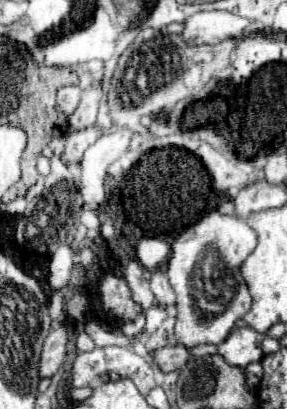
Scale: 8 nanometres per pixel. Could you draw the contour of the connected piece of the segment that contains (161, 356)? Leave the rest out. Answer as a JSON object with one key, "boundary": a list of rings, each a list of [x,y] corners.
{"boundary":[[[175,345],[175,347],[163,347],[163,349],[155,351],[153,359],[163,373],[171,373],[171,371],[177,371],[179,367],[187,365],[187,361],[191,359],[191,353],[183,345]]]}

